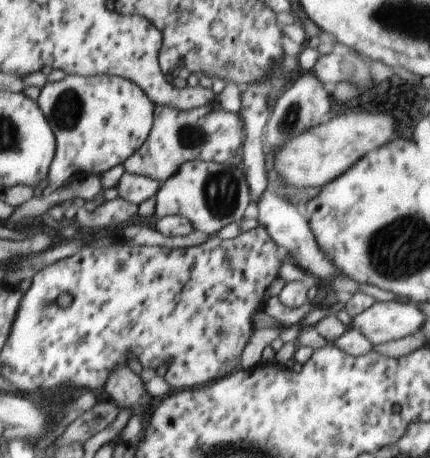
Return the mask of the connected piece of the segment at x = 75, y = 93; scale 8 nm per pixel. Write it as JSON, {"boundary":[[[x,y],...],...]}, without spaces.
{"boundary":[[[65,75],[60,81],[48,82],[40,90],[37,104],[45,114],[55,134],[55,156],[51,160],[47,179],[47,190],[57,188],[86,175],[102,175],[110,168],[122,165],[139,150],[150,136],[154,124],[156,106],[144,89],[134,81],[115,75],[81,76]]]}

